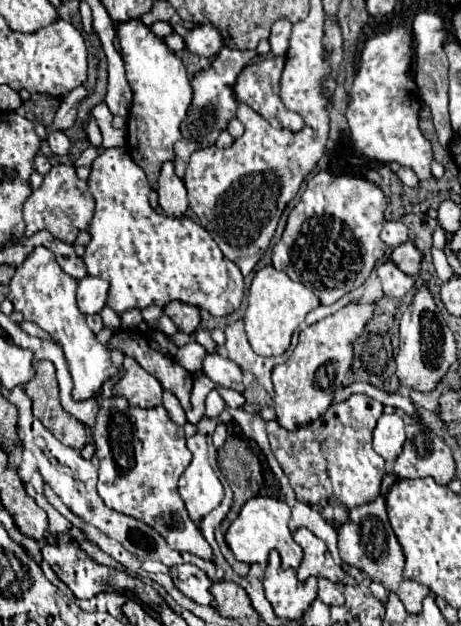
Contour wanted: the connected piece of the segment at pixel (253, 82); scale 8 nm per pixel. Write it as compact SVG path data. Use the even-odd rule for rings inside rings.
M270 56L270 58L266 58L266 60L260 60L258 64L246 66L246 68L238 74L238 78L236 78L234 96L236 96L238 102L248 104L254 112L258 112L260 116L264 116L274 128L290 128L290 130L296 132L296 130L300 130L300 128L304 126L304 120L302 120L300 114L288 110L288 108L282 104L280 96L278 96L278 92L280 92L278 86L280 86L280 74L282 74L282 70L284 70L284 60L286 60L284 56Z

